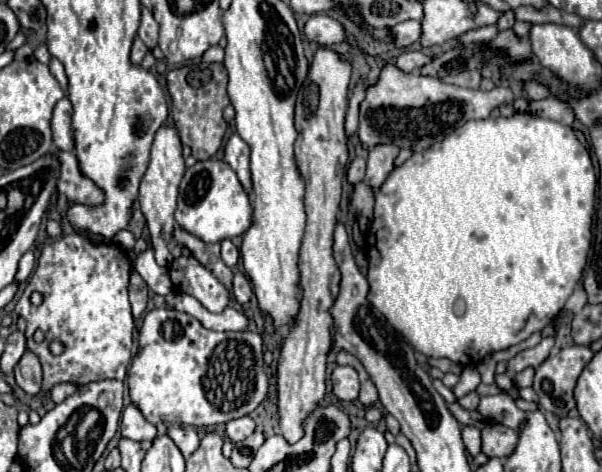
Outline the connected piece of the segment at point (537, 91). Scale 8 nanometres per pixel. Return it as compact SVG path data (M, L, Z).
M528 83L526 89L528 89L528 97L530 97L530 99L546 99L546 97L550 97L550 91L548 91L544 85Z

